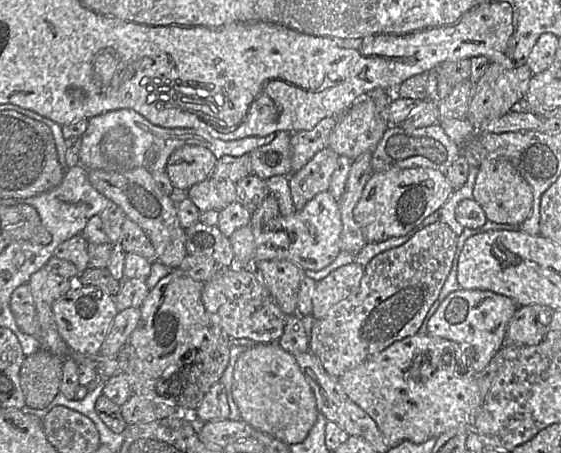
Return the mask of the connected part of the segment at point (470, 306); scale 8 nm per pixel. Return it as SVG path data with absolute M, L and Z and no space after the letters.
M459 289L450 293L439 305L436 312L427 322L427 334L429 336L445 338L459 344L471 345L474 349L475 365L473 369L480 373L504 346L507 327L510 320L518 309L518 305L505 295L496 294L490 291L477 289Z

